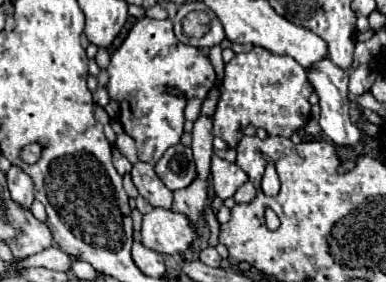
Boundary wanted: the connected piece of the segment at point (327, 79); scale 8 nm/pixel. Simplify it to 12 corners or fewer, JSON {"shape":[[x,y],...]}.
{"shape":[[329,59],[307,69],[319,125],[339,149],[361,131],[349,119],[349,73]]}

